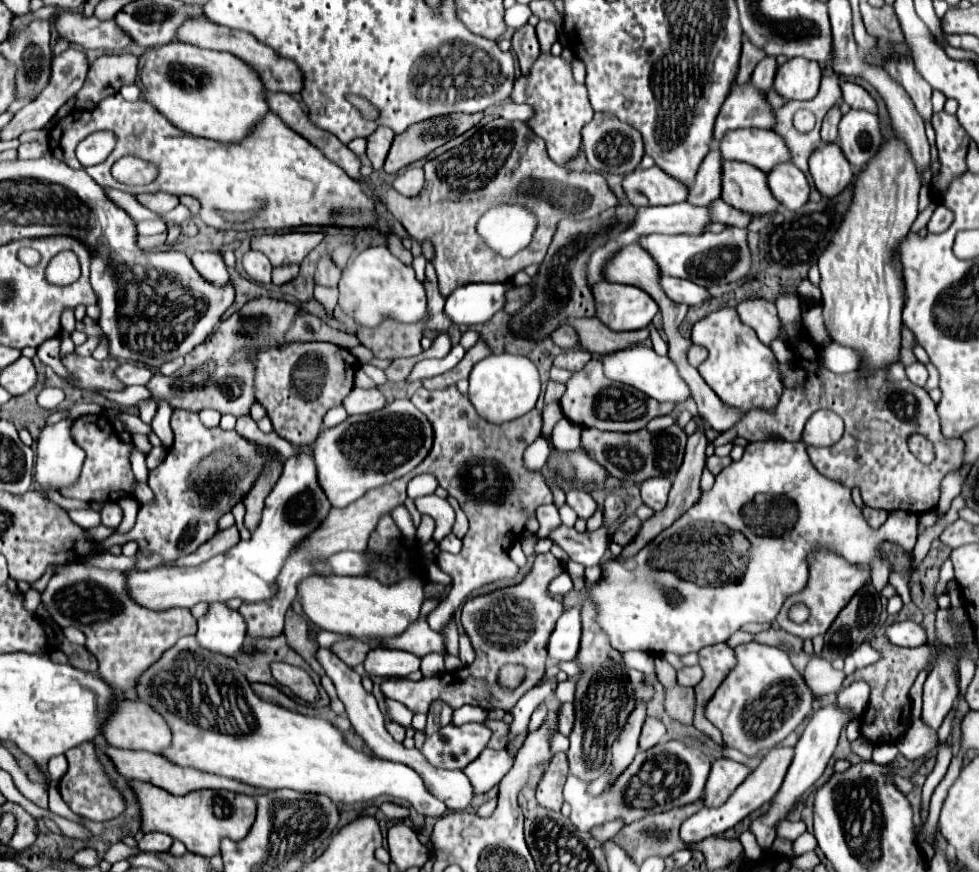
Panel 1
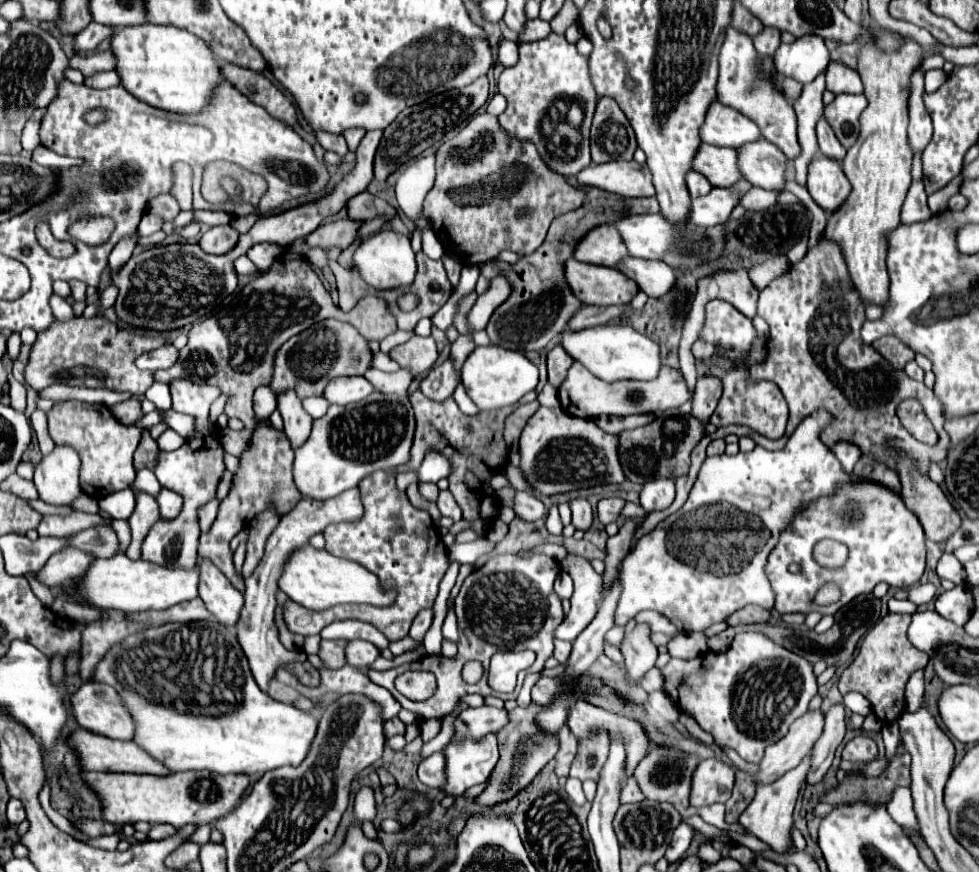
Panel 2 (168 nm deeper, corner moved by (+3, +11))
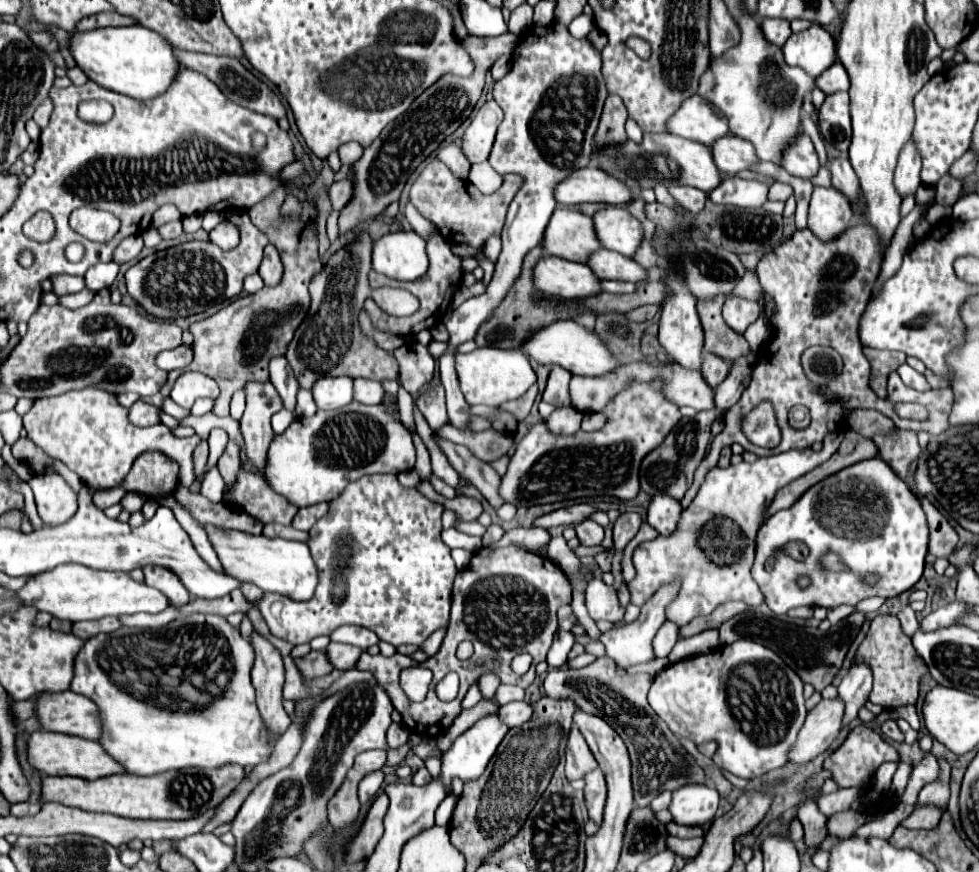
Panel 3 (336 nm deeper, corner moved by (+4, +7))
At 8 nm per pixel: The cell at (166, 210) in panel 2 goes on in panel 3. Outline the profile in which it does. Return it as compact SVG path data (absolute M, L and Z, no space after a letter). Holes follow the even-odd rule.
M170 221L162 227L158 227L158 231L160 231L162 239L176 239L176 237L182 235L182 223L180 221Z

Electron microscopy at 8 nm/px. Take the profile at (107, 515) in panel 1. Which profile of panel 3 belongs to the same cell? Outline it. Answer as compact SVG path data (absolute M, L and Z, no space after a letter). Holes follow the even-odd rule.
M126 493L126 497L122 499L122 505L124 505L126 511L134 513L134 511L140 511L140 509L142 509L144 501L146 501L146 497L142 497L142 495L138 495L138 493Z

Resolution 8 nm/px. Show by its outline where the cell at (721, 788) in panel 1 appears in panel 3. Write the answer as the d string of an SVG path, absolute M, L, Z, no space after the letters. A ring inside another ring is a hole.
M686 785L672 793L668 811L674 823L704 825L714 819L718 801L718 791L712 785Z

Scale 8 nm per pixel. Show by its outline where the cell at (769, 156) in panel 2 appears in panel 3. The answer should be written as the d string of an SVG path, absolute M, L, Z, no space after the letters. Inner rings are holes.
M736 135L720 137L716 141L716 145L710 145L710 153L712 153L718 169L728 171L732 175L748 169L748 165L758 161L754 147L748 141L736 137Z

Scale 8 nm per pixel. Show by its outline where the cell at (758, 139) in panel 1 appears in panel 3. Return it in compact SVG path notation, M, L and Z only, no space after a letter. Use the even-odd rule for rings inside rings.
M696 95L680 105L678 113L666 123L666 131L704 145L712 145L716 139L730 133L726 117L710 105L710 101Z

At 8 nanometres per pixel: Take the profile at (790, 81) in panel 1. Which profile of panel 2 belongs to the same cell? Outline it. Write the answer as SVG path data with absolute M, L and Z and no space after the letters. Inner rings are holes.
M803 35L795 43L781 45L773 57L775 71L799 83L811 83L829 65L829 51L821 37Z

